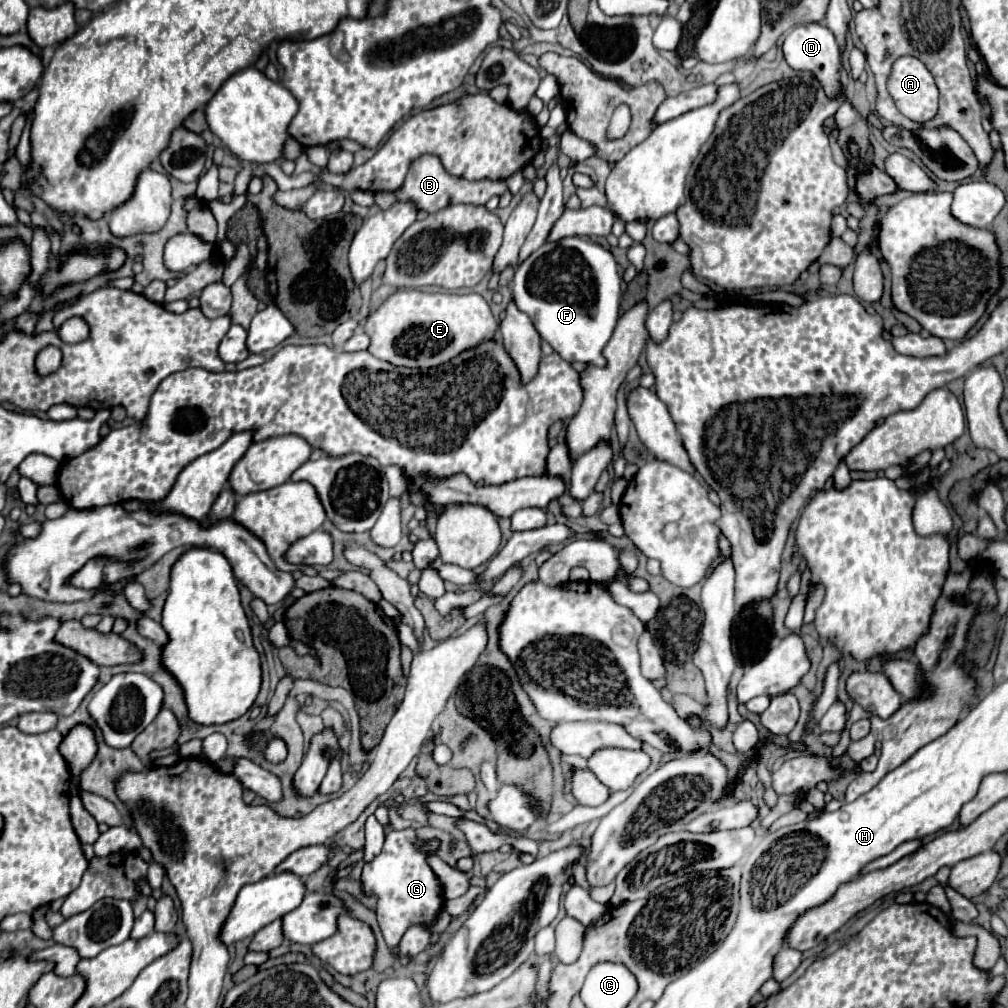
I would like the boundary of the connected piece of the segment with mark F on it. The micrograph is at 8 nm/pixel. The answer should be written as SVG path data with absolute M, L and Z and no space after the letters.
M563 237L561 241L545 243L515 269L511 293L517 307L533 321L541 339L545 339L565 361L579 361L595 367L607 365L603 349L617 325L621 301L621 277L617 273L617 261L611 249L583 237Z

